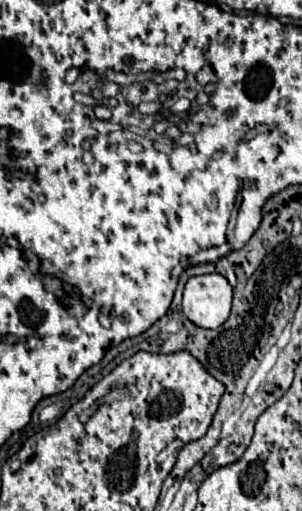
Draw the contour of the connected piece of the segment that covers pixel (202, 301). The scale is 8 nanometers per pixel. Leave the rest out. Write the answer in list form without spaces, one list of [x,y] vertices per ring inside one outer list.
[[[221,274],[193,276],[185,284],[183,314],[199,328],[219,328],[231,310],[231,284]]]

